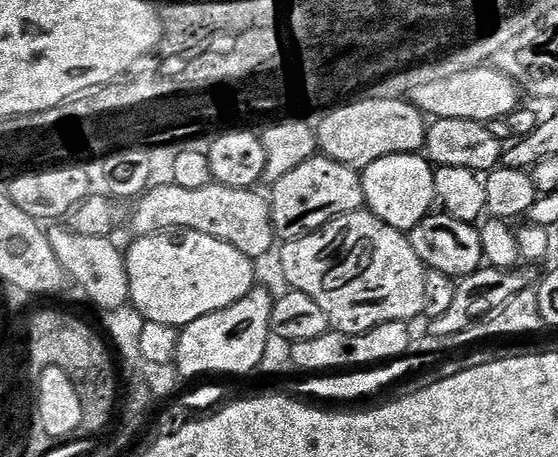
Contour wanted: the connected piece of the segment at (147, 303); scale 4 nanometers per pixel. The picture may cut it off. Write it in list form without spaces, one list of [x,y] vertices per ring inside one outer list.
[[[180,230],[175,234],[136,236],[133,241],[124,252],[128,299],[131,307],[136,307],[147,322],[162,322],[162,326],[183,330],[190,322],[238,302],[246,293],[251,292],[257,283],[256,272],[252,269],[253,257],[242,254],[242,250],[218,238],[210,238],[210,234]]]

